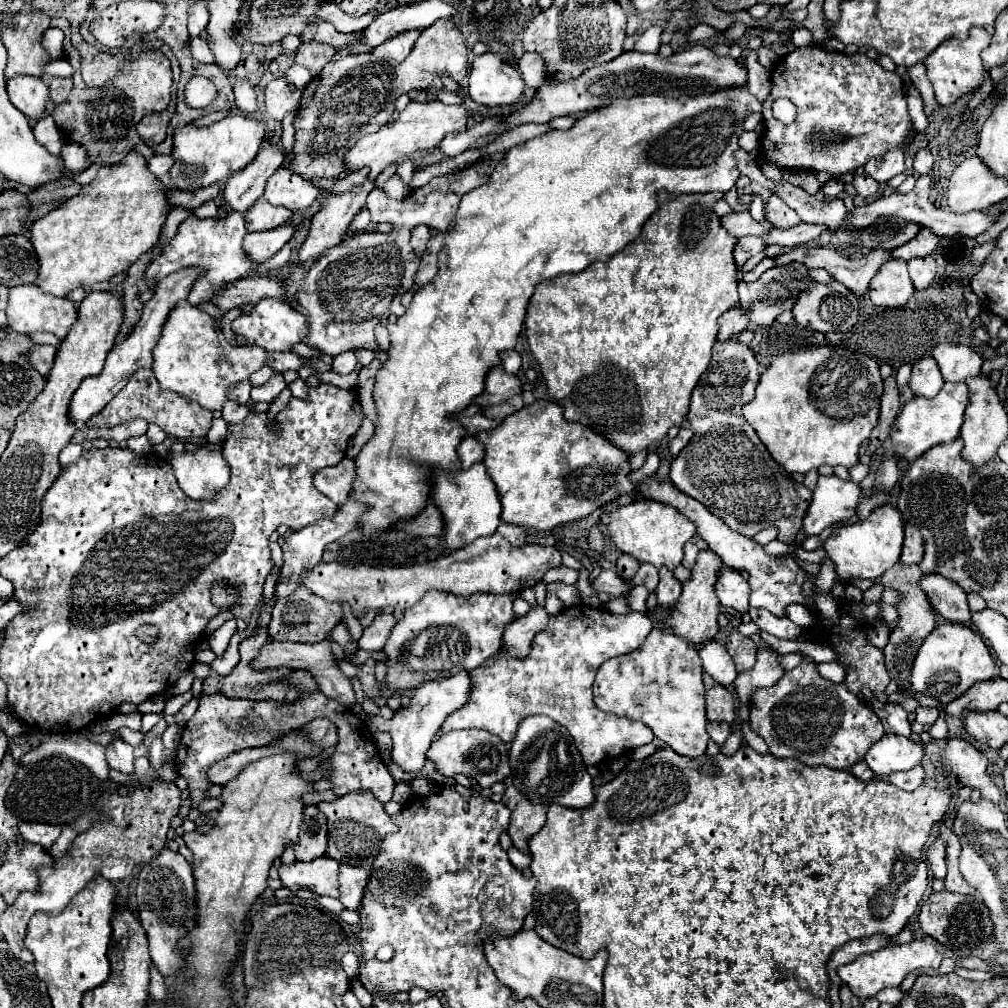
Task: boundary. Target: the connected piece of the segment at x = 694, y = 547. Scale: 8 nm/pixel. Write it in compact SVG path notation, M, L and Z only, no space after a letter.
M694 535L694 537L690 539L690 543L686 543L686 547L684 547L684 559L682 559L682 565L686 565L688 569L692 569L694 563L696 563L698 553L704 551L704 549L708 549L706 541L700 539L698 535Z

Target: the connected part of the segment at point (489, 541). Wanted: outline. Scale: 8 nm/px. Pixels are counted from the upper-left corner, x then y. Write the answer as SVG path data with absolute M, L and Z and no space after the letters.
M502 535L480 537L468 547L462 547L450 555L444 555L432 563L412 567L388 567L388 565L348 565L348 563L318 563L316 567L302 573L300 583L314 595L326 601L348 603L356 619L368 609L410 609L416 605L428 589L452 591L462 597L470 597L478 591L486 593L512 593L534 587L550 567L562 565L560 551L544 545L522 545L512 547Z

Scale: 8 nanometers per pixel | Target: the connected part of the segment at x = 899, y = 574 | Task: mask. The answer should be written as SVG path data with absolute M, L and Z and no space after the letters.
M896 563L890 571L886 571L882 575L882 585L890 587L894 591L900 593L902 601L896 603L896 611L898 611L898 621L890 633L890 641L884 649L884 657L886 657L886 669L890 671L892 679L908 679L910 677L910 669L912 669L912 661L916 657L918 647L922 645L922 641L934 631L936 627L936 611L932 607L932 603L928 601L926 593L920 589L920 579L922 579L922 571L918 565L902 565Z

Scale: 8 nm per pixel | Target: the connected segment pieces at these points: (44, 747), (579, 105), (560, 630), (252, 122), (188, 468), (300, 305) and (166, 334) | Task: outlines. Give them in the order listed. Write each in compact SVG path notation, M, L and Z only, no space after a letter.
M50 733L44 743L40 743L36 749L26 753L20 763L36 763L50 755L64 755L70 759L80 761L86 765L98 779L108 779L110 765L106 763L104 747L98 743L92 743L76 733Z
M690 47L686 51L674 53L670 57L660 57L658 53L638 53L628 51L622 53L618 59L612 59L610 63L602 63L590 71L584 71L578 79L570 79L566 83L554 83L546 79L546 83L534 93L534 99L524 105L522 109L514 111L506 117L502 123L498 117L484 119L476 127L472 127L466 133L450 133L440 143L440 149L446 153L446 157L456 157L462 151L470 149L480 137L502 133L504 129L512 129L522 123L548 123L554 117L560 115L580 115L590 113L598 107L610 105L612 99L628 99L636 95L664 95L664 97L698 97L698 95L710 95L716 91L732 89L732 87L746 87L748 75L746 67L742 67L732 57L718 57L708 47Z
M590 605L568 607L560 611L558 615L552 615L548 625L534 635L532 653L524 661L518 661L506 655L494 655L486 665L472 671L474 693L470 695L470 703L458 709L458 713L450 715L450 719L446 719L446 725L442 725L442 733L450 733L456 729L484 729L484 731L498 735L504 743L512 743L522 719L526 719L528 715L548 715L560 725L566 725L586 765L596 765L598 761L604 759L604 755L606 757L622 755L624 751L634 749L636 741L638 741L638 747L650 743L654 739L654 733L642 721L632 721L628 717L604 713L594 705L592 683L594 683L598 667L604 661L640 649L644 639L652 631L652 627L654 627L652 621L644 613L630 611L626 615L614 615L614 613L608 613L604 609L590 607Z
M238 113L228 115L226 119L216 121L210 127L194 127L192 123L178 127L174 133L174 151L172 151L176 163L170 169L170 175L182 191L196 191L208 187L214 181L224 181L232 173L246 167L246 163L250 163L256 157L260 143L264 141L264 135L266 135L264 123L260 123L254 117Z
M208 443L192 453L168 453L166 459L172 465L180 487L192 499L212 499L228 485L230 465L222 457L220 443Z
M500 153L480 159L478 163L434 177L428 185L412 191L402 201L392 201L382 189L374 189L366 200L374 223L390 223L390 233L360 231L346 235L340 245L306 263L290 263L290 273L284 279L288 303L308 319L308 335L302 343L328 353L332 357L344 351L378 349L374 327L384 323L388 315L404 315L400 297L414 285L418 261L410 261L410 231L416 225L426 225L434 231L446 233L458 211L458 201L464 193L486 183L488 175L500 161Z
M180 301L170 311L152 355L154 355L152 371L154 371L160 387L178 391L180 395L186 395L186 399L200 403L208 411L220 411L222 403L226 401L228 387L236 381L248 379L254 371L258 371L266 363L270 367L274 367L274 371L278 371L278 373L284 373L288 369L300 371L302 365L312 365L312 367L316 367L318 373L330 371L330 365L322 363L320 359L306 361L290 351L288 353L270 353L270 351L262 351L262 347L256 347L256 345L232 347L224 339L224 333L216 327L216 321L208 313L202 313L198 307L190 305L188 301Z

